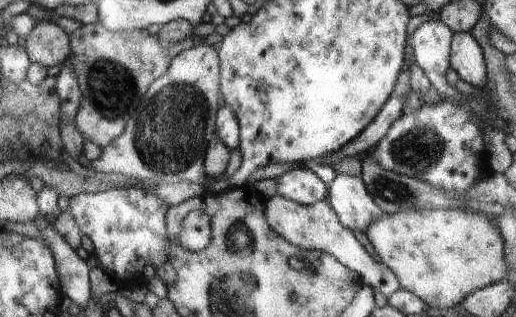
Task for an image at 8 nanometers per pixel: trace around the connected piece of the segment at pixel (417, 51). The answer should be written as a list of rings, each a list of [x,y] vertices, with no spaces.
[[[431,20],[421,24],[411,34],[410,51],[413,62],[428,77],[433,88],[443,101],[455,98],[457,90],[445,80],[449,70],[449,50],[451,50],[451,29],[442,21]]]

